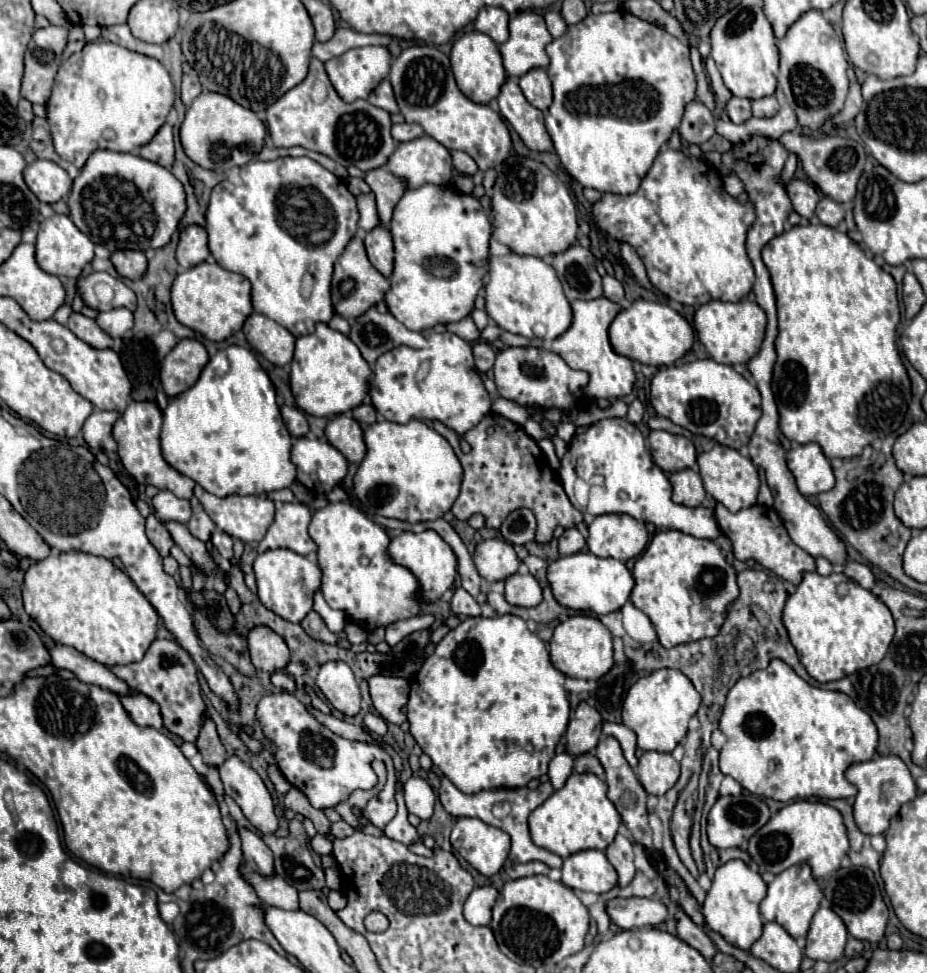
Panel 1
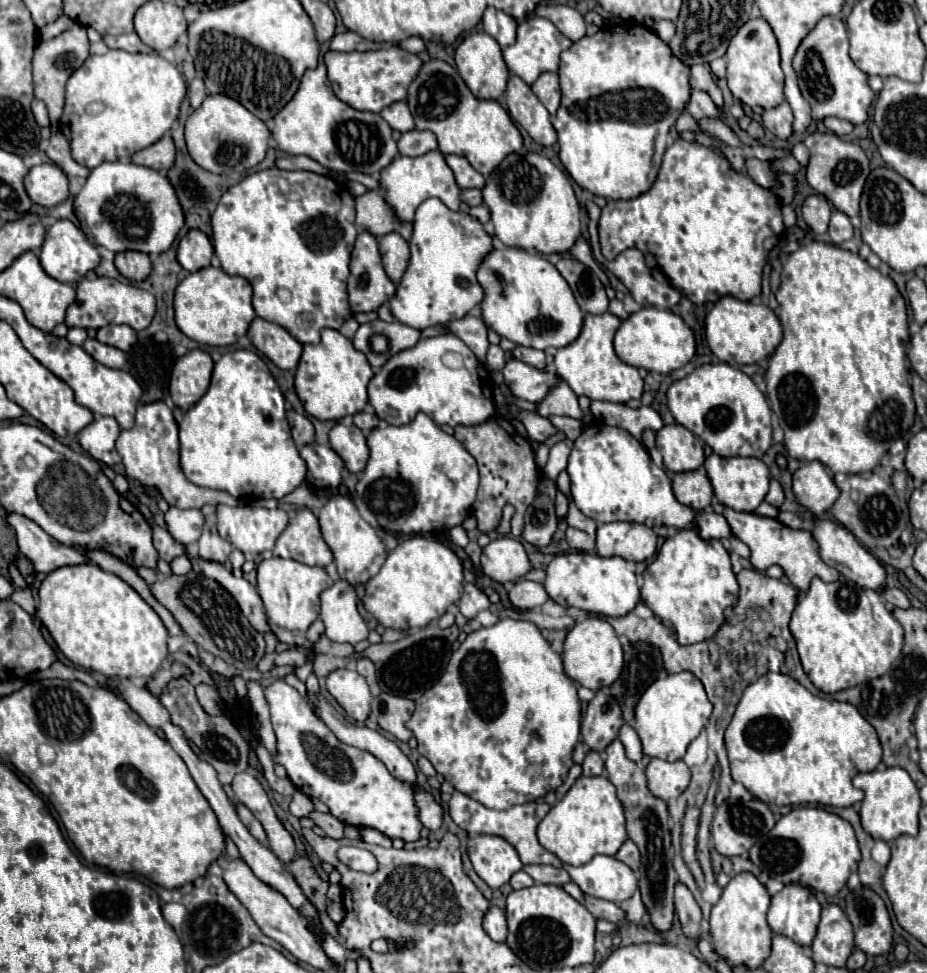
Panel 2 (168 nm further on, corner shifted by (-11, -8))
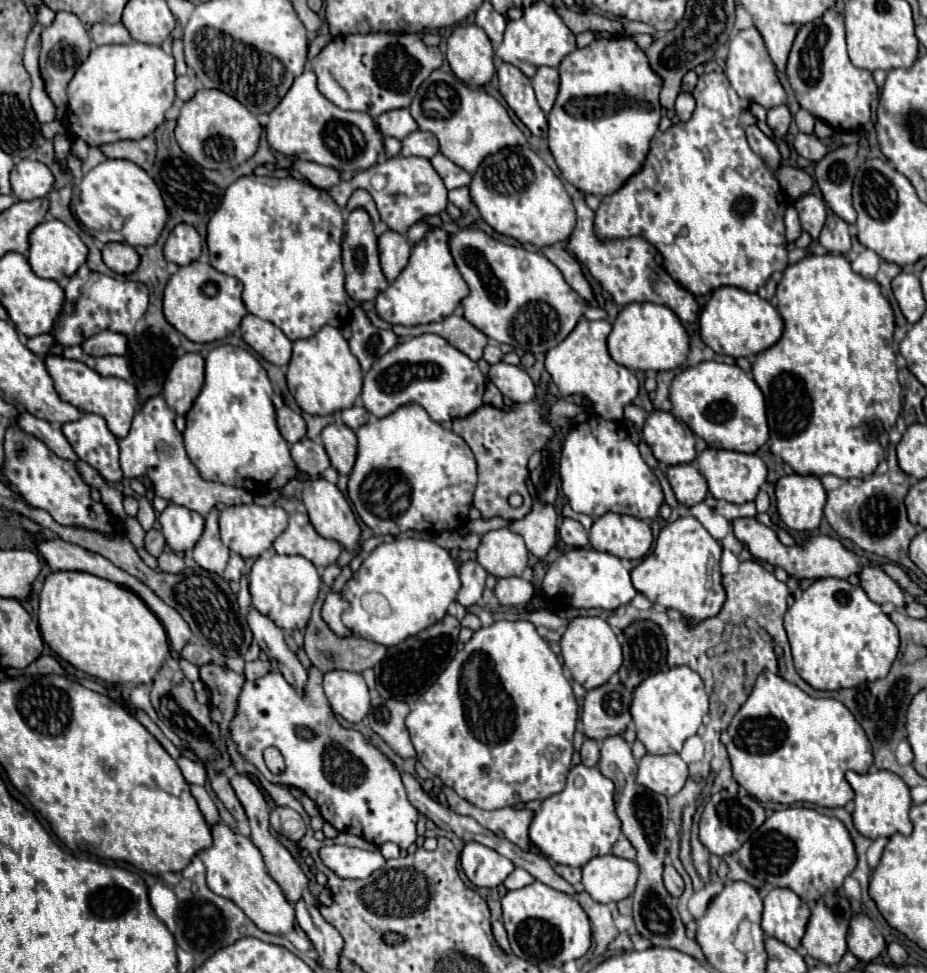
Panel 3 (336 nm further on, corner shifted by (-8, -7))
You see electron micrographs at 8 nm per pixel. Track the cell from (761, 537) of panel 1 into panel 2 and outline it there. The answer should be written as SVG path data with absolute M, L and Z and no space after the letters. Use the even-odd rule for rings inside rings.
M725 508L723 516L727 518L731 532L749 546L751 550L751 558L749 562L753 564L755 570L765 572L769 566L779 564L785 572L785 576L789 578L789 582L807 592L809 590L809 582L811 578L819 576L823 582L835 582L839 578L839 572L831 566L827 566L819 556L817 556L817 544L811 536L811 532L807 530L791 530L789 526L781 524L777 518L765 518L753 512L735 512L731 508Z

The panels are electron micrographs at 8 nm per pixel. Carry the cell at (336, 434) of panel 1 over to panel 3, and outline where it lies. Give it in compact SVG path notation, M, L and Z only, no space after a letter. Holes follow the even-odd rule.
M336 421L336 423L322 429L322 443L326 447L332 467L338 473L348 475L352 471L354 461L356 461L356 449L358 449L358 441L356 441L354 431L350 427L346 427L344 423Z

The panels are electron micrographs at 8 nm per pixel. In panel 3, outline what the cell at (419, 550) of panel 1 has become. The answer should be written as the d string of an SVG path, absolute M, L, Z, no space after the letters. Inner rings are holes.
M397 538L390 543L378 545L362 561L360 569L352 573L352 579L342 587L342 597L350 603L350 609L346 615L342 615L342 623L352 631L354 637L392 647L440 621L446 615L448 605L456 599L458 589L458 567L446 549L432 540ZM364 593L384 595L390 613L374 615L366 611L360 601Z

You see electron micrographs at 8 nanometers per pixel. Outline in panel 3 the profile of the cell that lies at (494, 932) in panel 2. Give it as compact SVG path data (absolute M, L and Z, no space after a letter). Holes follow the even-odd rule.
M494 921L494 923L492 923L492 931L494 931L494 939L496 939L496 943L500 945L500 949L506 951L506 953L512 953L510 943L508 943L508 937L506 937L506 929L504 929L504 925L502 925L500 921Z

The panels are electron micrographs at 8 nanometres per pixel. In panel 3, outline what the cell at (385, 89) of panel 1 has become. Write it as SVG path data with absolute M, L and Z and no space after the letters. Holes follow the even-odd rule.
M394 109L394 111L382 113L378 117L378 127L384 135L390 135L396 139L404 139L406 135L418 129L414 117L410 115L410 109Z

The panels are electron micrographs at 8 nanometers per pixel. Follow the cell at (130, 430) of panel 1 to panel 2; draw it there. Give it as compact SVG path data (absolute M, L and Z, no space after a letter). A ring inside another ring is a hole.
M165 402L141 404L135 414L135 426L129 430L121 430L117 438L117 452L123 458L125 472L129 478L137 478L145 486L155 486L169 506L177 508L203 508L205 504L227 504L237 506L239 500L229 496L227 492L217 492L209 488L195 486L189 482L179 466L179 438L177 438L177 422L173 418L171 408Z

